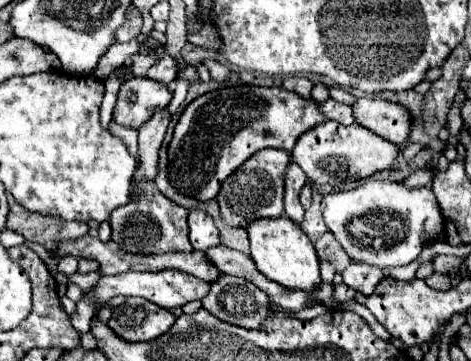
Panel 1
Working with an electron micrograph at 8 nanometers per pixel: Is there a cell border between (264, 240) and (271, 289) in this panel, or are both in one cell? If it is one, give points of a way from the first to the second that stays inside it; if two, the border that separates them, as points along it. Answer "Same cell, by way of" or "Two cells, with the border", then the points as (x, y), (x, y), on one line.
Two cells, with the border (249, 254), (256, 263), (257, 271), (260, 271), (261, 275), (273, 280), (273, 283), (281, 284), (281, 287), (289, 288), (291, 291)

